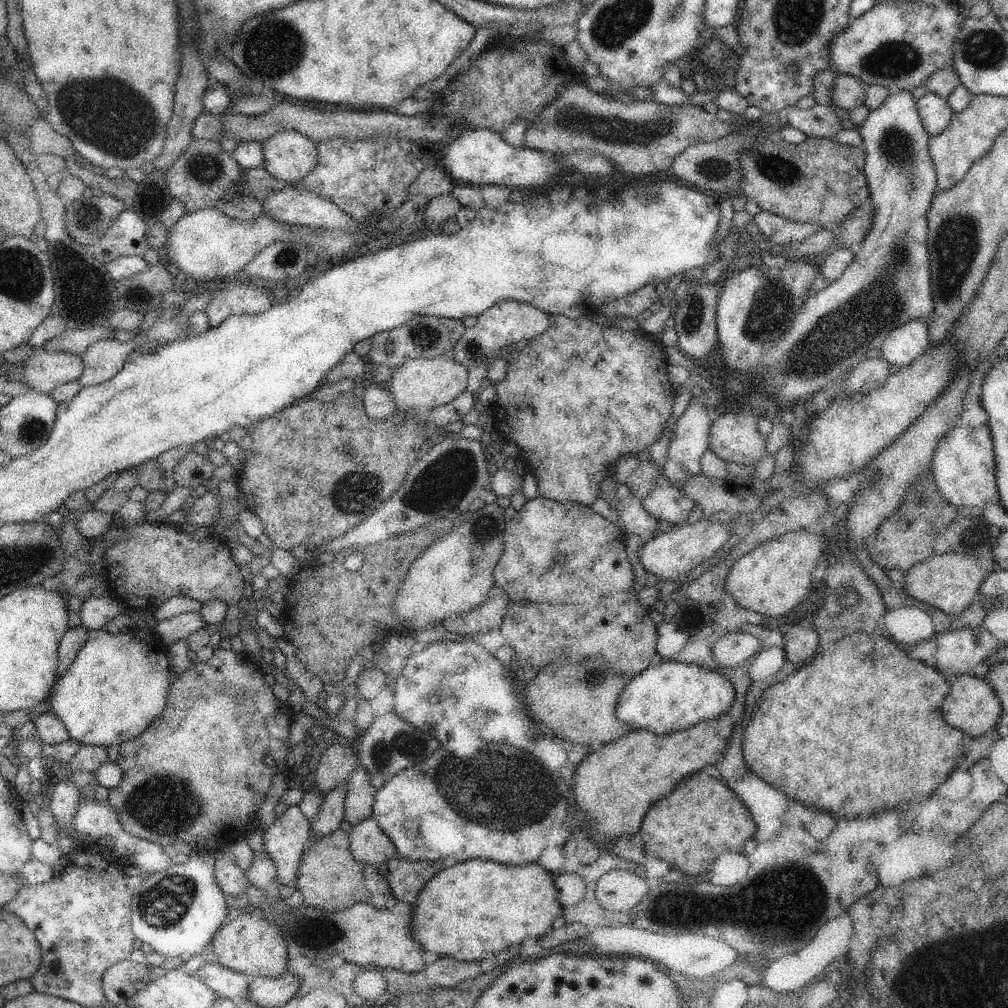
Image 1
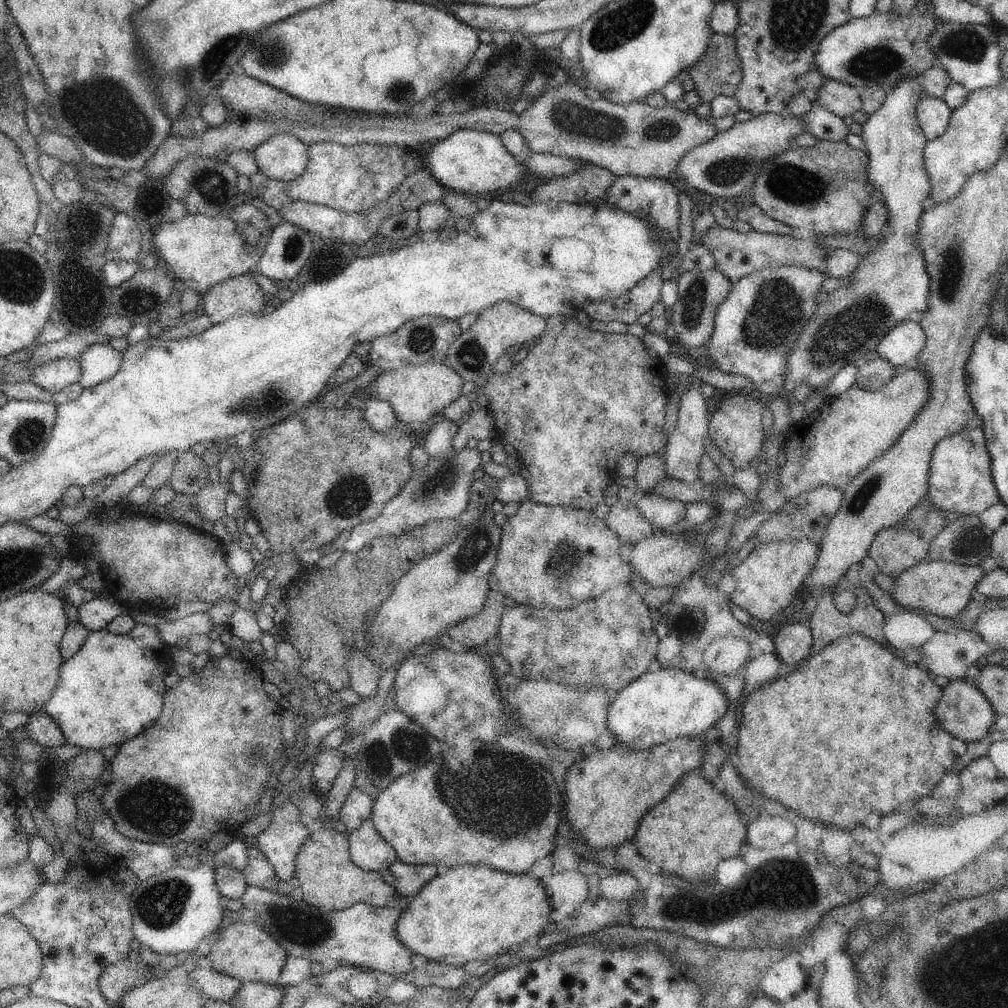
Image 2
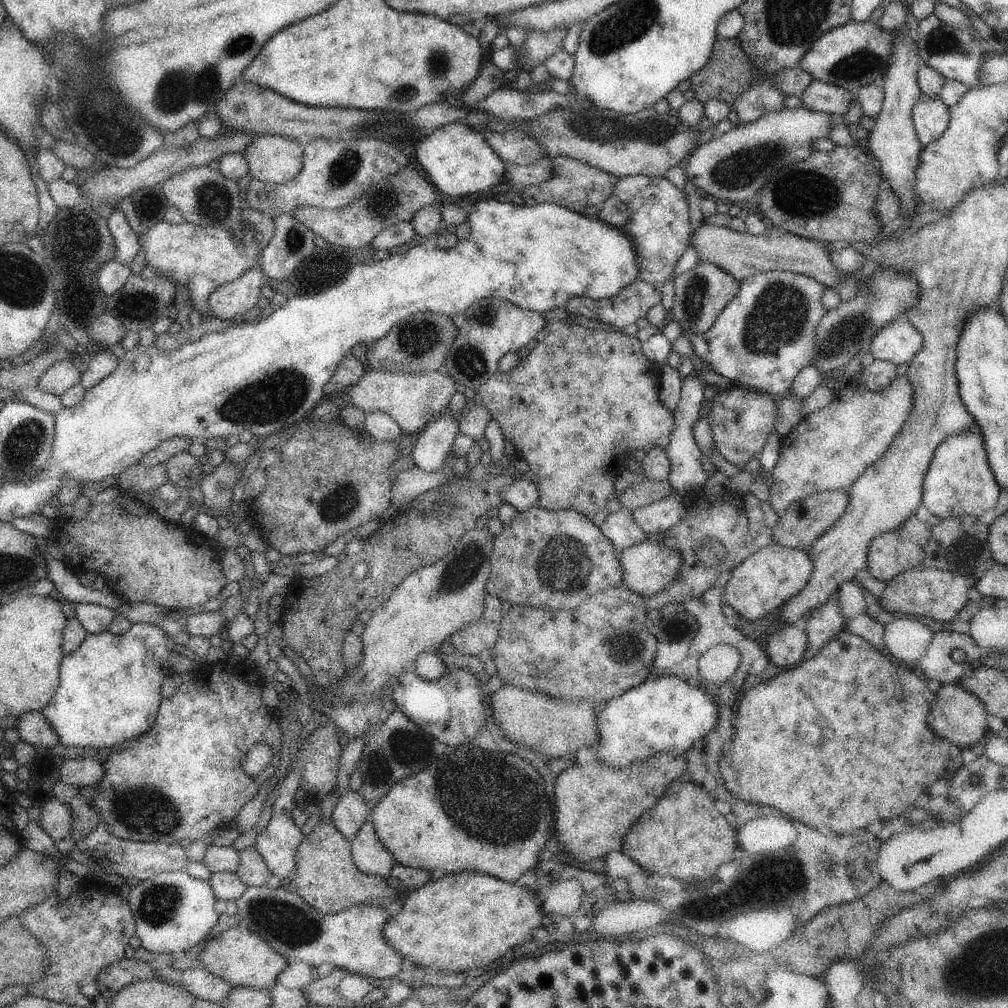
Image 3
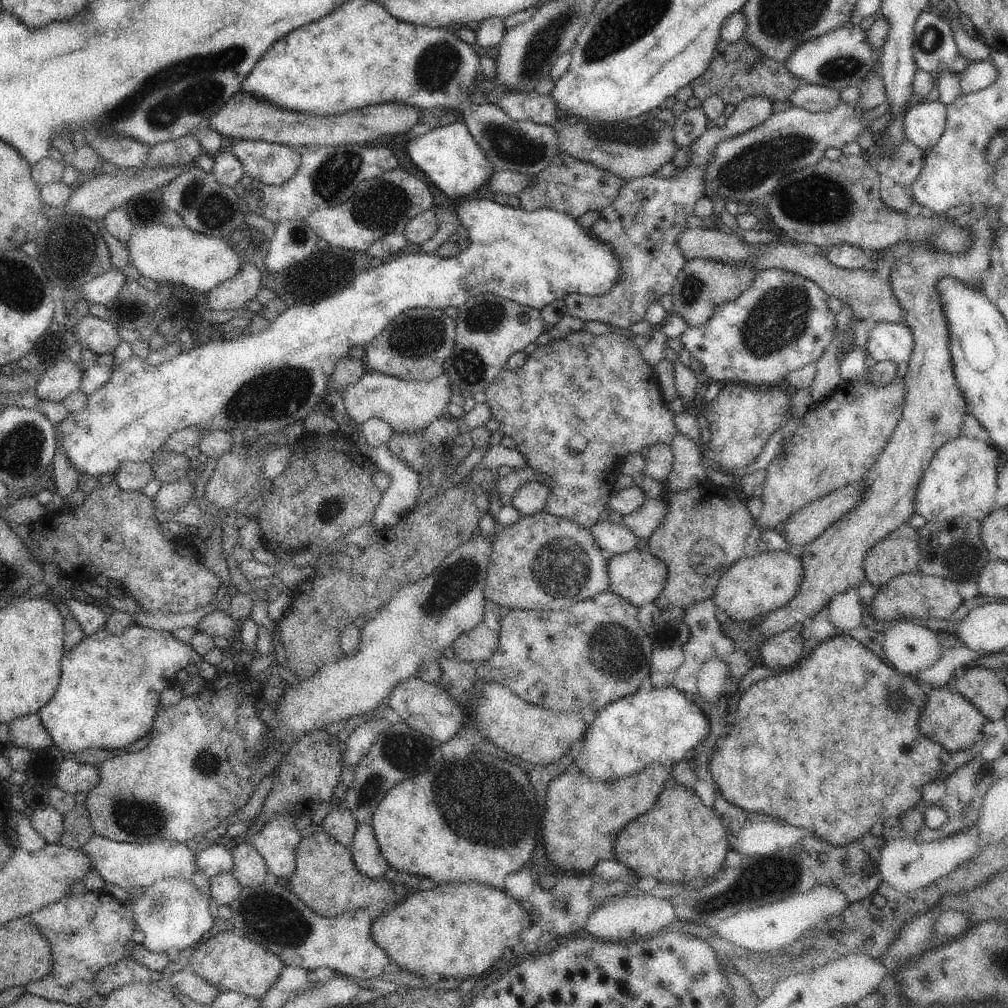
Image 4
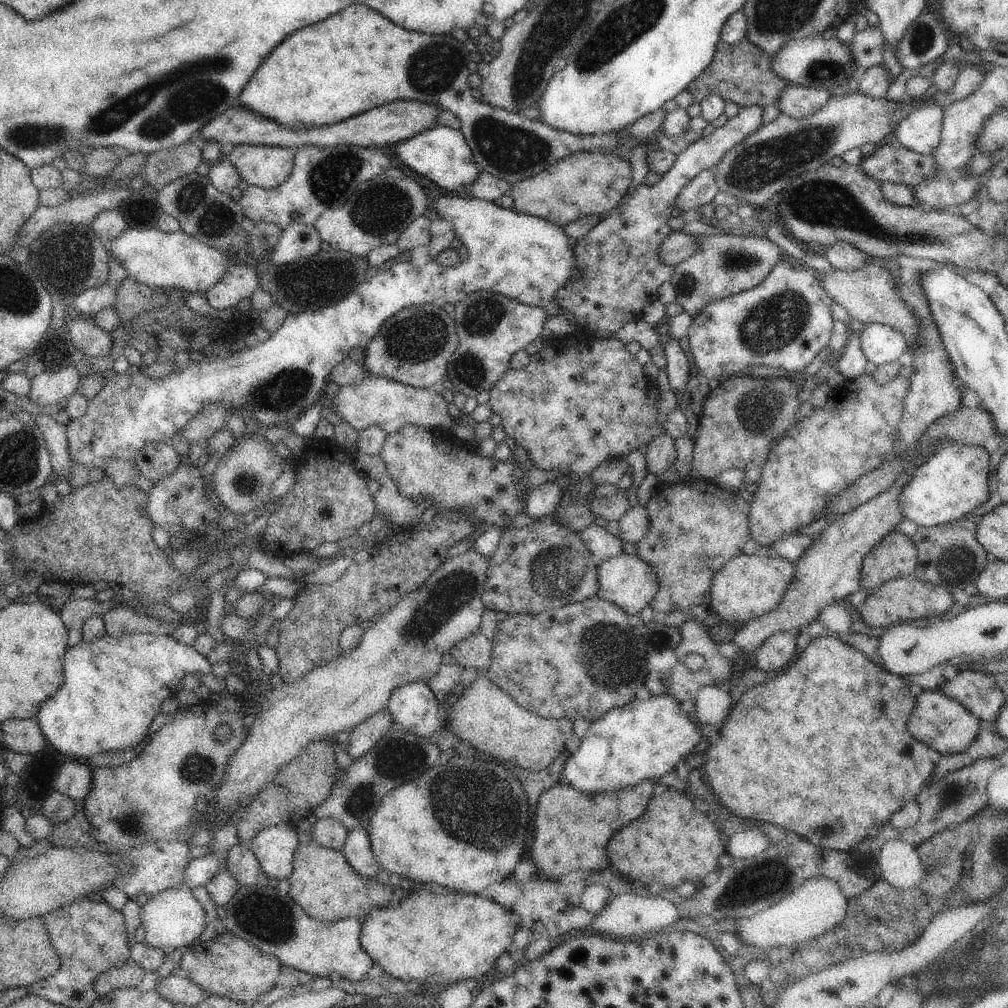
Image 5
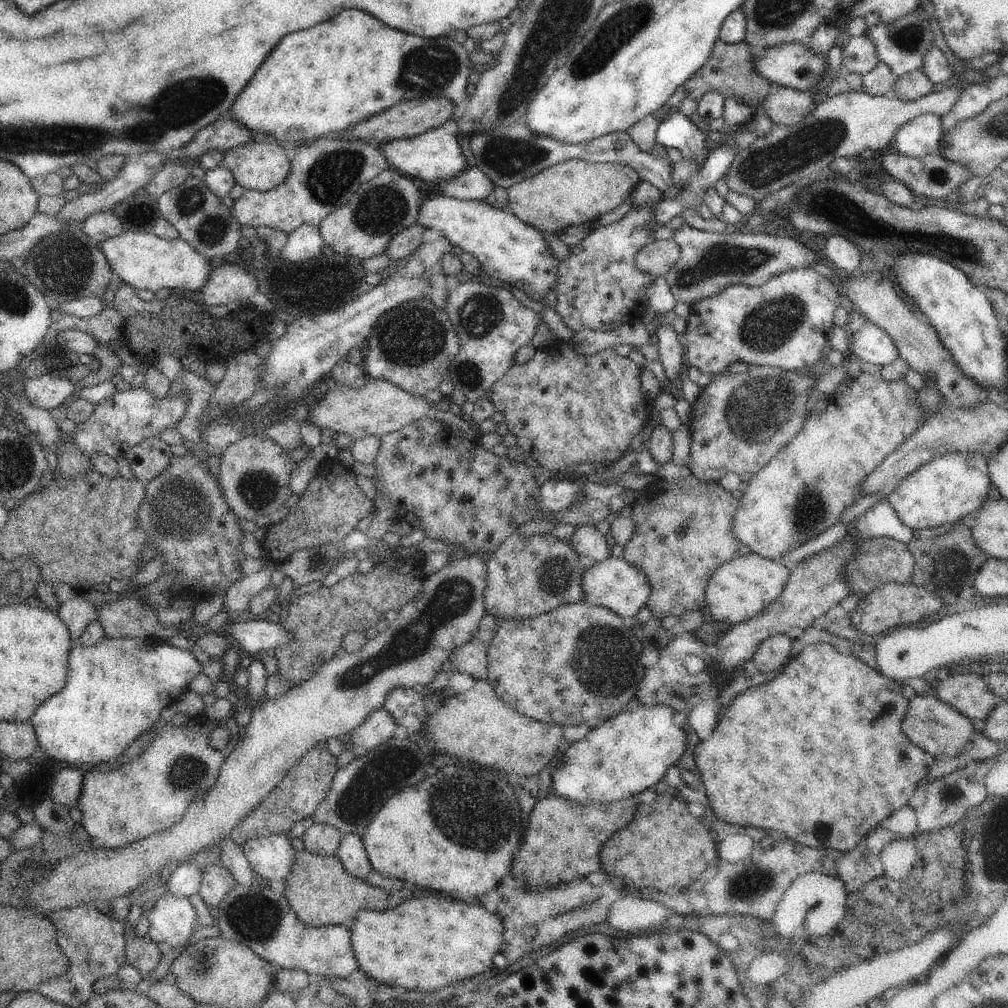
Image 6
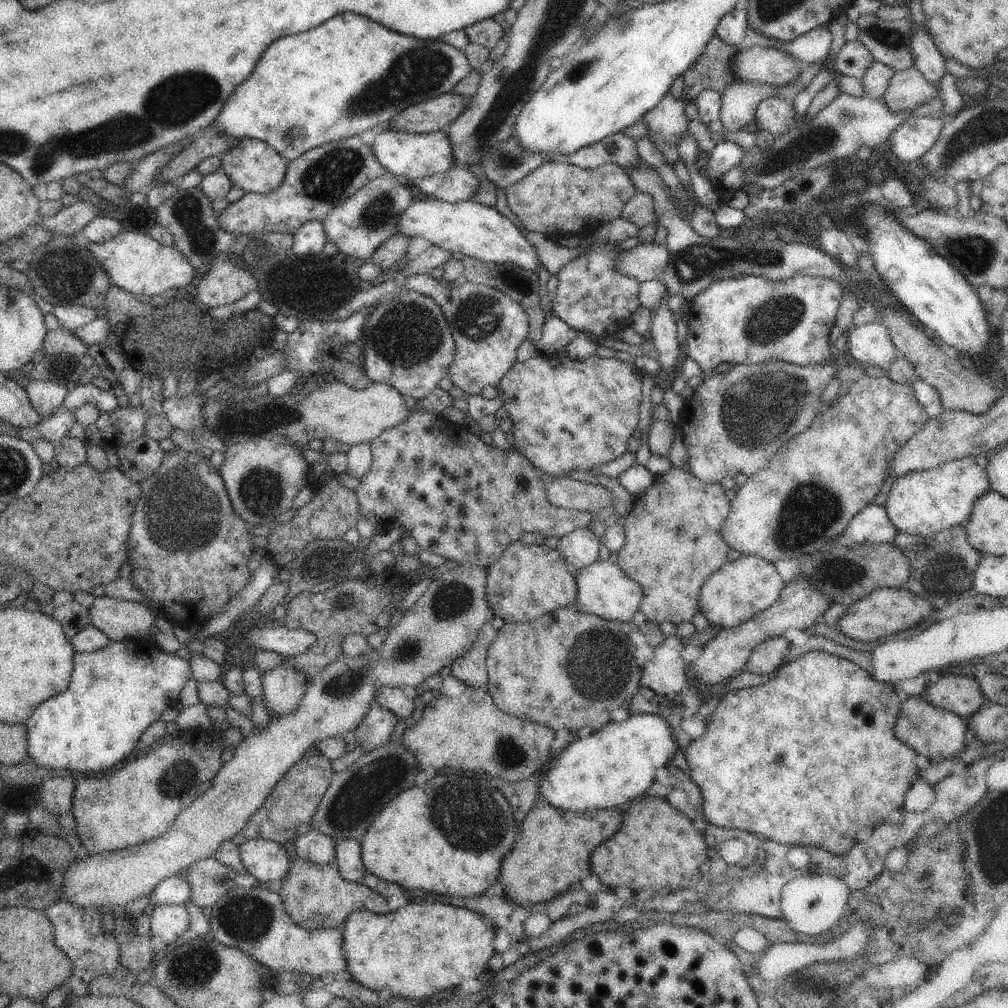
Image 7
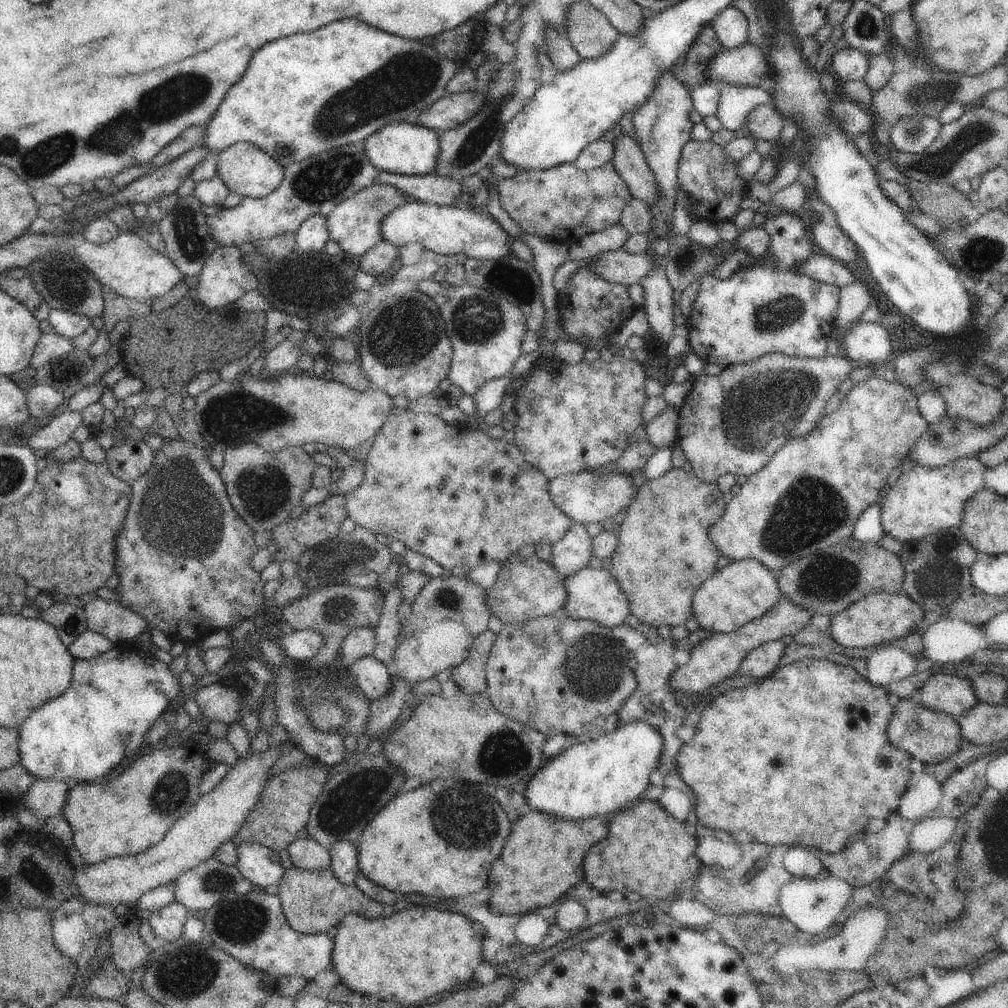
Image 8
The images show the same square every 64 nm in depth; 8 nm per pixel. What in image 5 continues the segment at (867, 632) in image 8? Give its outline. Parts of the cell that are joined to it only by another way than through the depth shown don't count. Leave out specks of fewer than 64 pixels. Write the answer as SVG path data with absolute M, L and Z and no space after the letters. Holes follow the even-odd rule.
M909 576L889 580L872 591L862 605L859 615L870 628L889 628L897 623L942 616L950 610L954 602L954 596L948 590Z

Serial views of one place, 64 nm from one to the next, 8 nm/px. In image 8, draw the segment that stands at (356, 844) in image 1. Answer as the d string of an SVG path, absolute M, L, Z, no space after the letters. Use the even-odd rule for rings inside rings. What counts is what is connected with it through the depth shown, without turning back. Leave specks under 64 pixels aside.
M341 841L331 848L331 868L335 876L344 885L353 885L361 874L358 856L359 851L354 843Z

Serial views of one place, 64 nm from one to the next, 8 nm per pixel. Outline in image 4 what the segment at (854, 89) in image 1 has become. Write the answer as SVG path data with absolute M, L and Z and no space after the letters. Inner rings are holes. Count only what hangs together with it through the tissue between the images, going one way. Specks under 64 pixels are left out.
M801 84L786 98L790 106L802 108L811 113L828 112L840 104L840 91L833 88L816 86L815 84Z

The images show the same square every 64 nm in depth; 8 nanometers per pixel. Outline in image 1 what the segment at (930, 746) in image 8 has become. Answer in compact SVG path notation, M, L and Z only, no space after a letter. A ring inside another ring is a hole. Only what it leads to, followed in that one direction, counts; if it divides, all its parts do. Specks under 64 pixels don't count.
M974 674L958 676L956 682L950 686L942 705L942 719L949 726L972 737L985 736L995 731L999 728L998 724L1004 713L995 689L984 678L977 678Z

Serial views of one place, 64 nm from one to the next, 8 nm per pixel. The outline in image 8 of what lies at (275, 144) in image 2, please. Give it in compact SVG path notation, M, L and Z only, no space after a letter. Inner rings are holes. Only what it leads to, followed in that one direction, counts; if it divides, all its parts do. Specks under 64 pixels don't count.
M250 142L234 144L215 158L219 166L217 174L225 181L230 191L237 192L243 197L258 199L269 196L278 189L285 176L284 167L262 148Z

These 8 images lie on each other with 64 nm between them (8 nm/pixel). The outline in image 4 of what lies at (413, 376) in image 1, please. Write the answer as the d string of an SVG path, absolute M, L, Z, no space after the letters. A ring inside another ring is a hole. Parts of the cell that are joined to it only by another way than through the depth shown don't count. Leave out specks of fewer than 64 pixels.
M368 370L362 380L348 386L342 392L346 414L360 428L371 418L386 420L392 430L416 433L428 428L435 420L442 418L442 410L448 406L453 387L446 373L434 380L408 380Z

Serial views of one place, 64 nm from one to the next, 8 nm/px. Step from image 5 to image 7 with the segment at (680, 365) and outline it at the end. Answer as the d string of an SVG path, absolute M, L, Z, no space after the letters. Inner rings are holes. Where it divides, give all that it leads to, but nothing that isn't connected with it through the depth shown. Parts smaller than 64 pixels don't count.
M670 290L664 299L655 309L650 309L650 332L653 336L653 342L660 355L659 362L661 368L670 372L674 368L678 368L679 357L683 354L683 350L676 339L676 322L669 308L668 300L671 296Z

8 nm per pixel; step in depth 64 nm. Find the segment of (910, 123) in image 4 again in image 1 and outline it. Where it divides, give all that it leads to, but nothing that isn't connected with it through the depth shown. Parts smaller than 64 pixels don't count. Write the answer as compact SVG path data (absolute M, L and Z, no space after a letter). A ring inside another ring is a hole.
M927 92L917 100L917 110L926 132L930 137L939 136L950 123L954 112L946 99Z

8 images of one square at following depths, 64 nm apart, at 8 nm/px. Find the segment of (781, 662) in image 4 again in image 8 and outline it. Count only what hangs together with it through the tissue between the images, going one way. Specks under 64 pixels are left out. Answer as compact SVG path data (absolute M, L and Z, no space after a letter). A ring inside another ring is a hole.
M781 638L754 648L749 656L746 656L736 674L764 680L778 669L786 647L786 642Z

